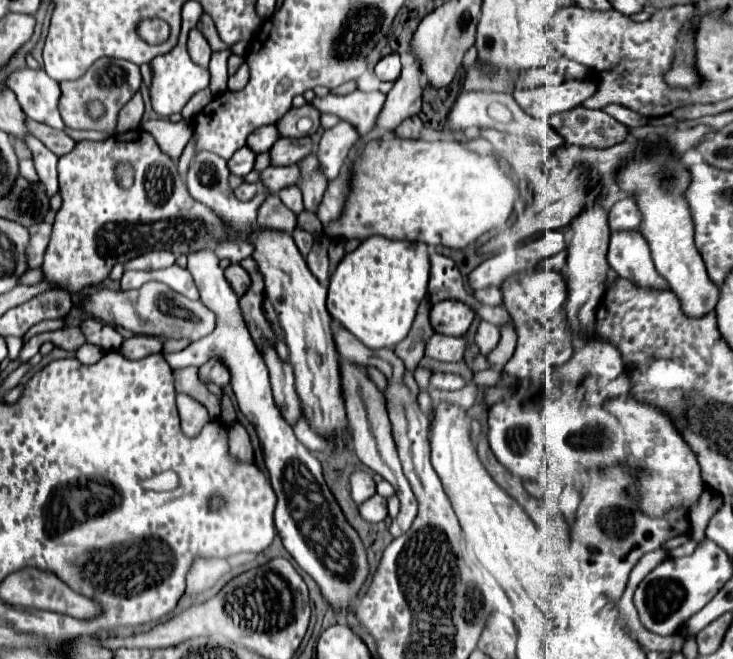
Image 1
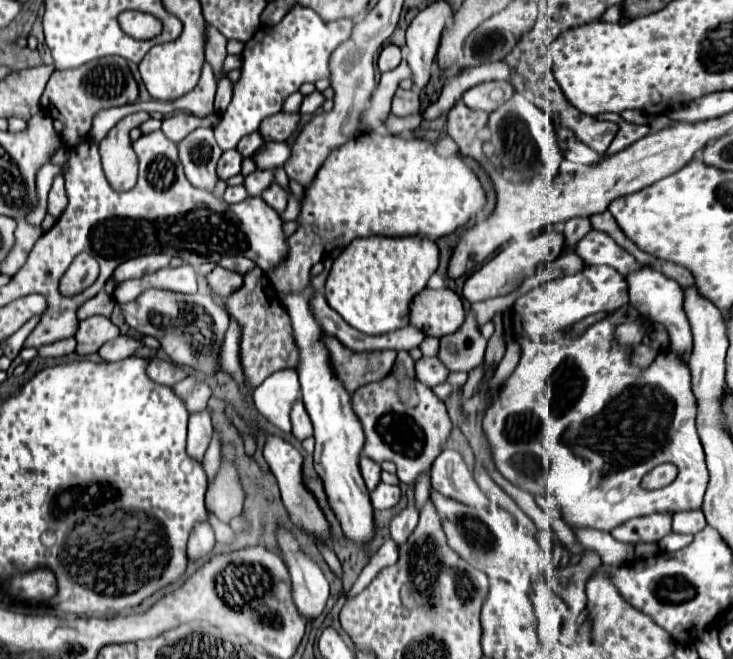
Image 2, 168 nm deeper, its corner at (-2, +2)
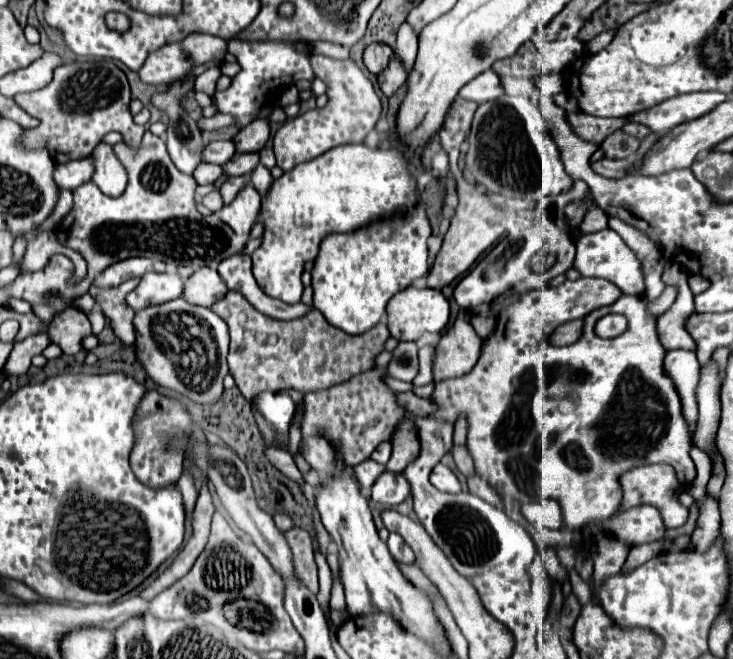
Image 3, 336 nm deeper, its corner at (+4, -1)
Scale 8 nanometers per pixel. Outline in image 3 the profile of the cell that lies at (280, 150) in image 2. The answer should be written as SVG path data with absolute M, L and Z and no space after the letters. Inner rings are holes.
M258 153L238 155L238 157L232 157L232 161L228 161L228 165L222 165L222 169L224 169L226 177L244 177L254 171L258 161L260 161Z

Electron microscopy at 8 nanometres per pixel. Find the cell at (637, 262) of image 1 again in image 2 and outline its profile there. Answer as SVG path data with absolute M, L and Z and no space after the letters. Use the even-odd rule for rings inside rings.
M642 266L634 272L630 272L626 276L626 282L628 282L628 290L630 290L630 306L634 306L642 316L656 316L656 322L666 328L672 348L686 356L692 350L692 332L690 332L688 320L686 320L684 308L682 308L682 302L684 302L682 286L676 280L664 276L662 272L652 270L650 266Z

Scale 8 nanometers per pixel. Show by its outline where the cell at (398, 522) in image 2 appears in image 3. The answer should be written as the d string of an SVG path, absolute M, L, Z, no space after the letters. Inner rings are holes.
M390 533L388 537L388 549L392 553L392 557L398 561L398 563L406 563L406 565L414 565L414 553L412 549L406 545L406 541L398 535L398 533Z

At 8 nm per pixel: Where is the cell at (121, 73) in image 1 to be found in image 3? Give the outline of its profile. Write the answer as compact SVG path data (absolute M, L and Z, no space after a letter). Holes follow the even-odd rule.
M108 59L60 65L54 69L54 79L44 89L20 93L14 97L14 101L30 117L40 121L38 127L24 129L24 137L20 139L24 149L38 149L44 145L58 165L88 157L100 139L110 131L118 131L128 147L140 149L140 141L146 131L132 121L128 107L130 87L124 71Z

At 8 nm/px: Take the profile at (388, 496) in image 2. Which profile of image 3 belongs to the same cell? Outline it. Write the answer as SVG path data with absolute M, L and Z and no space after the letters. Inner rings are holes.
M384 471L372 487L372 501L382 503L386 507L400 505L408 495L410 495L410 485L402 473Z

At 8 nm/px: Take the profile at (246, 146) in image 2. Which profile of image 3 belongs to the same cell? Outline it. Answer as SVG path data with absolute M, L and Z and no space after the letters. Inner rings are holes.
M212 141L204 147L204 163L224 165L236 153L232 141Z

